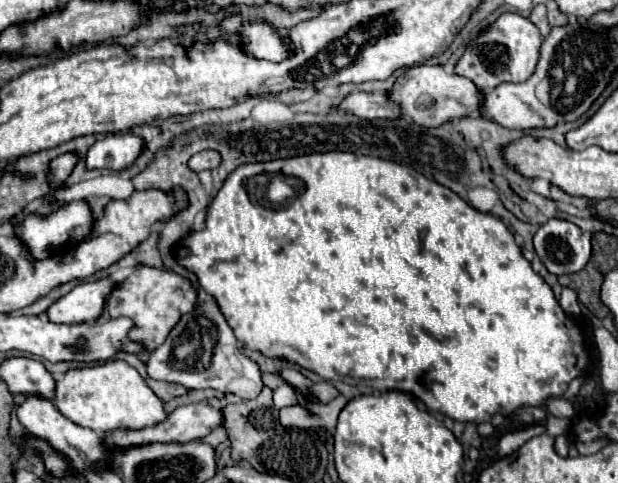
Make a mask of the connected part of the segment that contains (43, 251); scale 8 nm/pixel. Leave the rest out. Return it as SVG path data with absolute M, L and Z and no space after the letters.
M72 201L68 207L60 207L56 213L48 217L36 217L36 215L26 217L24 223L16 227L16 237L22 239L22 243L26 245L26 249L34 259L44 259L46 255L52 255L54 249L68 247L72 237L74 237L74 245L80 243L90 233L92 221L94 217L90 213L90 207L84 201Z

